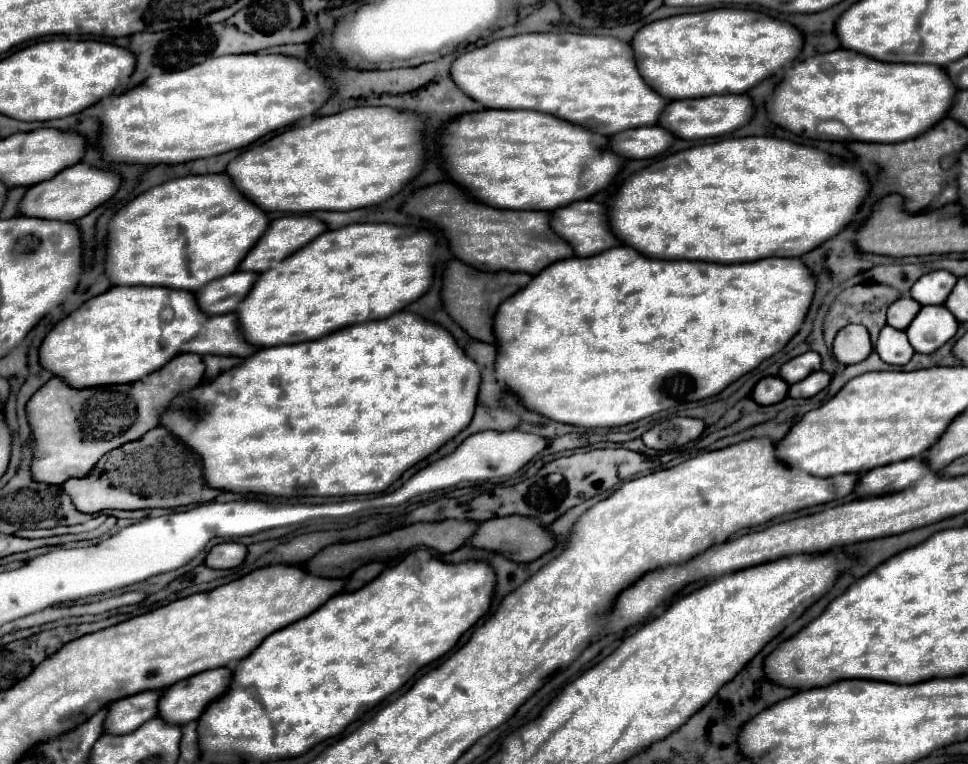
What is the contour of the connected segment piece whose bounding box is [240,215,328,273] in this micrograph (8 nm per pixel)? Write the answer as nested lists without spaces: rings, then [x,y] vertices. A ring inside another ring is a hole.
[[[286,215],[274,219],[268,227],[268,233],[264,233],[256,249],[248,253],[240,269],[264,273],[264,269],[270,269],[268,263],[284,261],[288,255],[308,245],[308,241],[314,241],[314,237],[324,231],[328,231],[326,223],[312,215]]]

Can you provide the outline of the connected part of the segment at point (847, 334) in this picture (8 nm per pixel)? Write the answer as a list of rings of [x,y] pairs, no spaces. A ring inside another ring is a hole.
[[[846,325],[838,331],[834,339],[834,357],[842,365],[854,365],[862,363],[872,353],[872,341],[870,333],[864,325]]]

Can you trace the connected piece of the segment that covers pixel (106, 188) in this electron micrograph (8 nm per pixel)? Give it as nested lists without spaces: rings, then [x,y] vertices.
[[[78,163],[74,167],[64,169],[64,173],[52,177],[52,181],[44,181],[40,185],[30,187],[20,205],[20,213],[22,215],[32,213],[32,217],[44,217],[44,219],[78,221],[86,217],[90,211],[94,211],[98,205],[106,203],[120,187],[122,187],[122,177],[118,173],[96,169],[88,163]]]

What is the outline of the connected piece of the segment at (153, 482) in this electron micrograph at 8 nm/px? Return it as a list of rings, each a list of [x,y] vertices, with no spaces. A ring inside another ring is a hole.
[[[156,427],[148,431],[142,439],[130,441],[110,451],[88,477],[68,479],[62,487],[72,497],[76,509],[82,513],[98,513],[106,509],[174,509],[182,505],[208,503],[224,493],[206,485],[202,457],[166,427]]]

